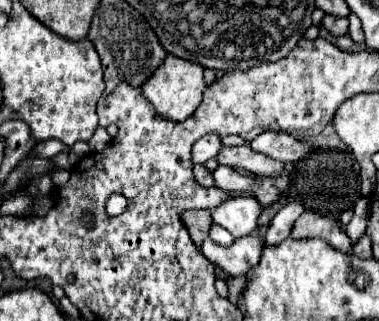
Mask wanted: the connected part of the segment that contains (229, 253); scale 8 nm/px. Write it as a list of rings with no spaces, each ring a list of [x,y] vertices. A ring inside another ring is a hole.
[[[257,234],[237,238],[229,248],[221,248],[219,244],[213,244],[213,240],[209,238],[205,238],[201,244],[201,254],[211,264],[223,268],[231,276],[247,274],[251,268],[255,268],[261,250],[263,250],[263,240]]]

